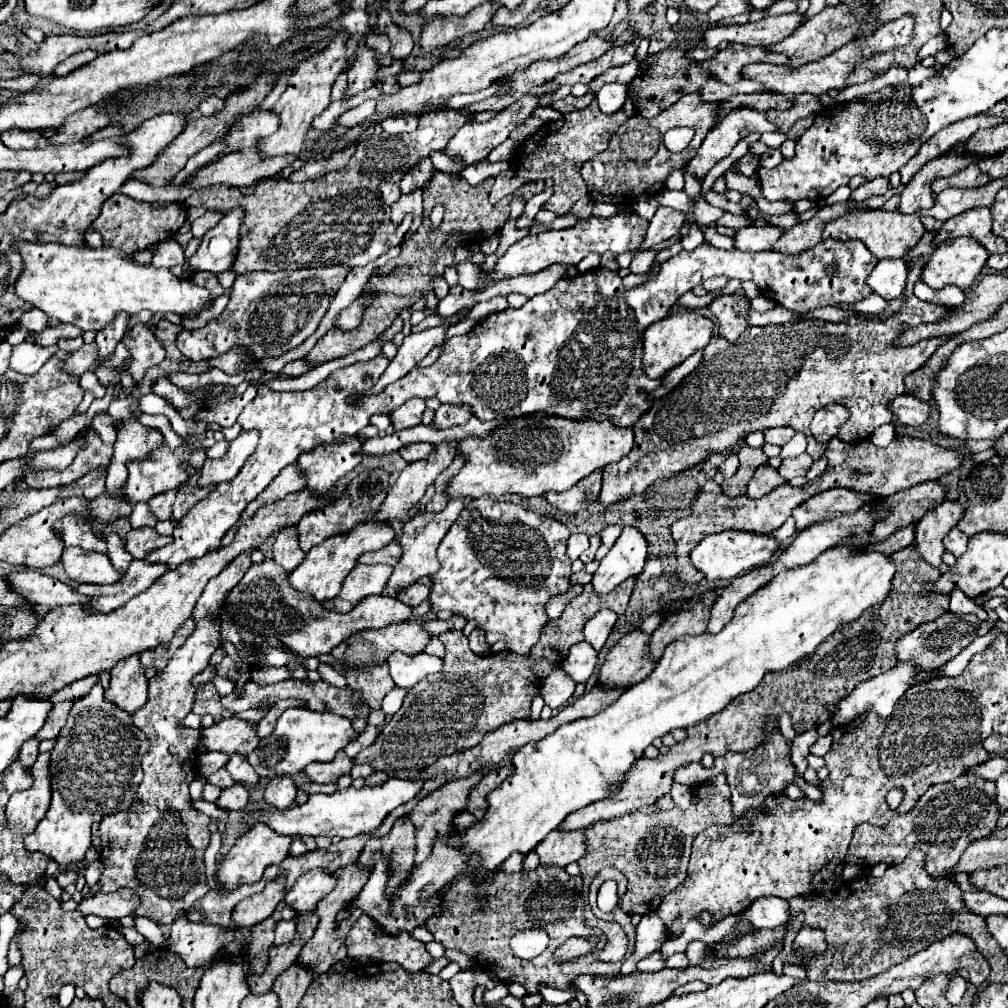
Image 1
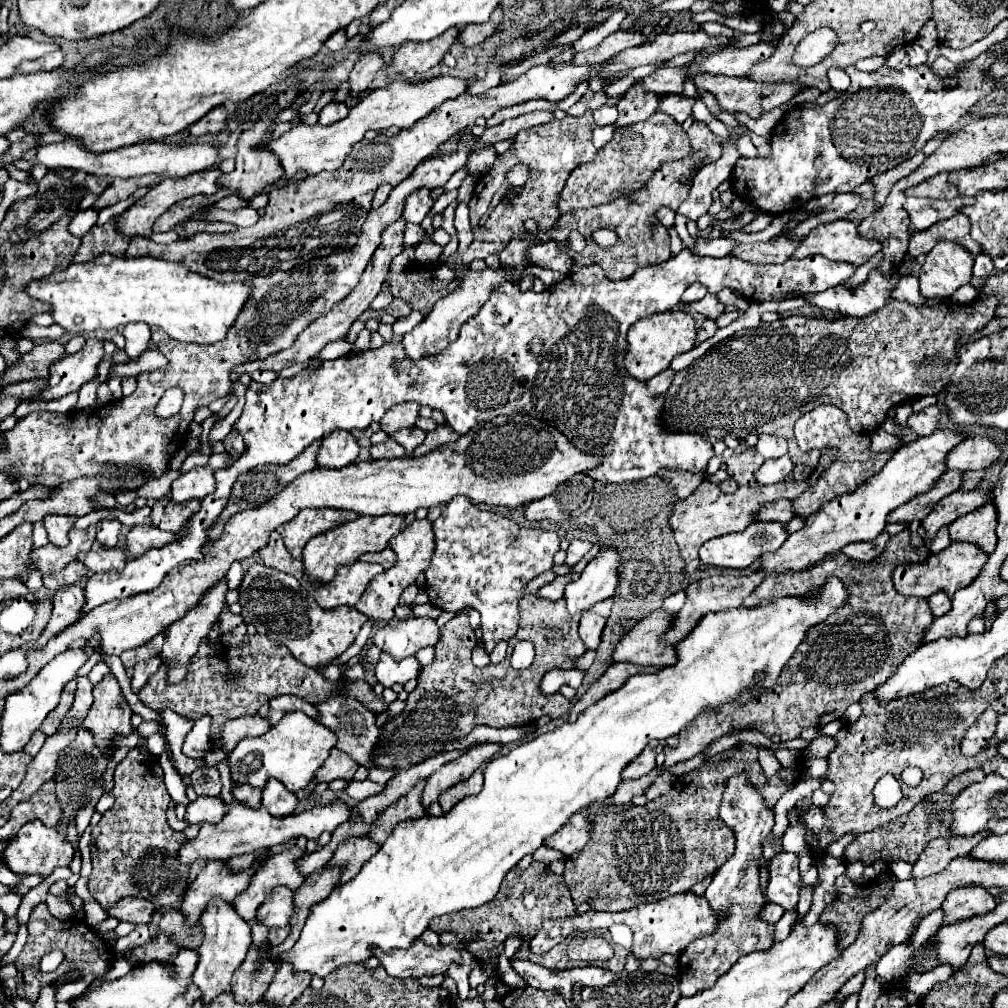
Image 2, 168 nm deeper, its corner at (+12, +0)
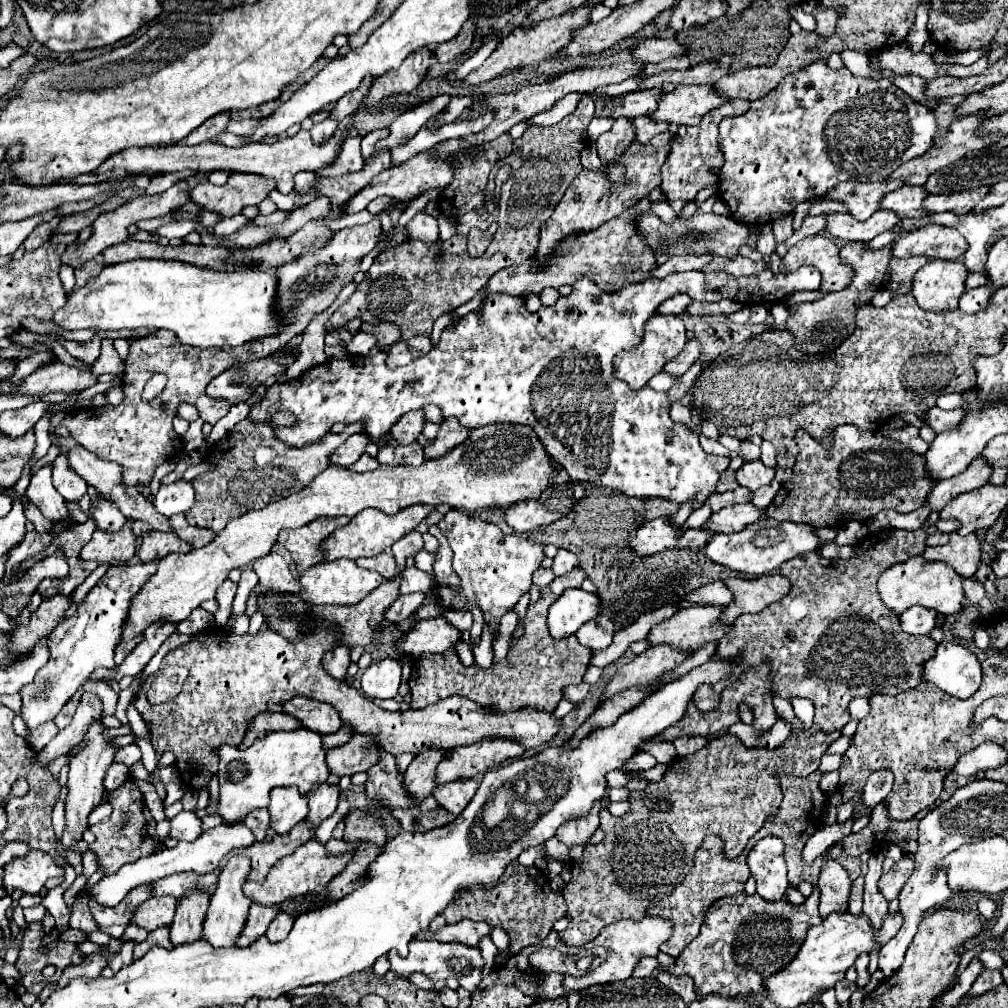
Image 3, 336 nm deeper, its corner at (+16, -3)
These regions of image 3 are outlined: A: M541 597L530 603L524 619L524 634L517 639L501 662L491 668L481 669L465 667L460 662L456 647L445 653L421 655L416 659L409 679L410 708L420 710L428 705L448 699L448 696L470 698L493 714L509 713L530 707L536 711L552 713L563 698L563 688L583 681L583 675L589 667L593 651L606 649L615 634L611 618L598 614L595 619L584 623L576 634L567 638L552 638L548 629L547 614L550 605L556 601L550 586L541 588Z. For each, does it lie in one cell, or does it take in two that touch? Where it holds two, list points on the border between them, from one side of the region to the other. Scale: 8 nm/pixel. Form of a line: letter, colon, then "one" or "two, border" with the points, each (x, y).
A: two, border (575, 634), (574, 637), (592, 652)

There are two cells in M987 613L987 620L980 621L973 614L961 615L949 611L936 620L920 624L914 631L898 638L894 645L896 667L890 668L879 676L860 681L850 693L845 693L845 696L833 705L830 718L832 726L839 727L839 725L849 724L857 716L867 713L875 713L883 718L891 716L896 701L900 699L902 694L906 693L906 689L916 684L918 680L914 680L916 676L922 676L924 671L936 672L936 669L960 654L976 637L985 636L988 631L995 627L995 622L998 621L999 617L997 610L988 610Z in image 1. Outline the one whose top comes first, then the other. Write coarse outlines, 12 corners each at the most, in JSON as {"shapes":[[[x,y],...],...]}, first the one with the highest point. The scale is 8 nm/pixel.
{"shapes":[[[949,611],[896,640],[897,663],[936,669],[995,627]],[[913,663],[860,681],[835,705],[833,727],[875,713],[887,718],[916,684]]]}

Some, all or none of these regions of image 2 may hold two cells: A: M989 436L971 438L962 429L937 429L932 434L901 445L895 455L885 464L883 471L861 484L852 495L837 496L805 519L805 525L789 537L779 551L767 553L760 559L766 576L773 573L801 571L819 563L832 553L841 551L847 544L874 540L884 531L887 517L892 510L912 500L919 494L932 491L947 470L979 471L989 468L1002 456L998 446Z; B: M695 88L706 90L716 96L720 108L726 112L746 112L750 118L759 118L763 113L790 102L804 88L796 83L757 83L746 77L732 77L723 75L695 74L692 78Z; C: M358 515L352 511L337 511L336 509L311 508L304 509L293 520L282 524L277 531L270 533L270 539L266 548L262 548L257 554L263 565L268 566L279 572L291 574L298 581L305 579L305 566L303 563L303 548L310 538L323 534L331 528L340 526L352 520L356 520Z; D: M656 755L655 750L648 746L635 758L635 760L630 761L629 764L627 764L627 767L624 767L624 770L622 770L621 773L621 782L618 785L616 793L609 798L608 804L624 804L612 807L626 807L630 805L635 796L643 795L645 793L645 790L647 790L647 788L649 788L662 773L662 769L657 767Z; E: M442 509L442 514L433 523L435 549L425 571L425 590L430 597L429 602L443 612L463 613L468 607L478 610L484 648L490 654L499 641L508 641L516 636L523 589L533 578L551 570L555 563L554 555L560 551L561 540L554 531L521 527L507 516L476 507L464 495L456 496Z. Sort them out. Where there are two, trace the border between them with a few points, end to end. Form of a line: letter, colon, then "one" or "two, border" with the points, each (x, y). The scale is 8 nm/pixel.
A: two, border (970, 437), (960, 443), (946, 457), (947, 469)
B: one
C: two, border (277, 531), (285, 547), (302, 561)
D: two, border (656, 766), (648, 773), (636, 779), (621, 781)
E: one

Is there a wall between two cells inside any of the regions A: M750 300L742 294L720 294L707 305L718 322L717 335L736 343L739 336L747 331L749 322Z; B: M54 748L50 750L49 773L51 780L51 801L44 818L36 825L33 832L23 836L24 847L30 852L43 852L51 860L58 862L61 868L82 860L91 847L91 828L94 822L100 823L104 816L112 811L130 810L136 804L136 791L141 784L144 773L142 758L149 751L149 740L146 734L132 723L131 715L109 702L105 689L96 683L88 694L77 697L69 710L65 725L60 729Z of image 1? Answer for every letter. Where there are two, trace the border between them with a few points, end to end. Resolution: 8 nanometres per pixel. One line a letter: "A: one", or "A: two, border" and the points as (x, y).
A: one
B: one

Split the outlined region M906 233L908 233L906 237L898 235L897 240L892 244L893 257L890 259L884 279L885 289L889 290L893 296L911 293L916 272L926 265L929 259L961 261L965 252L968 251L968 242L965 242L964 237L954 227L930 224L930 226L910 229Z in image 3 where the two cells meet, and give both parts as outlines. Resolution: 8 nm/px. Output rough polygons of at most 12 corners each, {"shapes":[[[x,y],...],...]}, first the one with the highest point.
{"shapes":[[[954,227],[898,235],[893,256],[961,261],[968,242]],[[898,258],[888,265],[884,287],[893,296],[911,293],[913,278],[929,258]]]}

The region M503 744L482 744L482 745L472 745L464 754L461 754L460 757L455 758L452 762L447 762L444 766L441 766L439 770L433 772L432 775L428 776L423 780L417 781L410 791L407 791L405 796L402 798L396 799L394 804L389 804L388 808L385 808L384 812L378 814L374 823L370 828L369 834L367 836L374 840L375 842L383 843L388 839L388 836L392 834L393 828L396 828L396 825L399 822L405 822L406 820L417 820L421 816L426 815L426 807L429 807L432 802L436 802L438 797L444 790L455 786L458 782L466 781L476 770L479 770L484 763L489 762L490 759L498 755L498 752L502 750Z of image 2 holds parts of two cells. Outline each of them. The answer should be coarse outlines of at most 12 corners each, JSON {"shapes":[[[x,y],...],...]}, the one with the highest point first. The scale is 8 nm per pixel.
{"shapes":[[[503,744],[472,745],[425,778],[429,807],[444,790],[466,781]],[[425,779],[378,814],[367,836],[383,843],[399,822],[427,816]]]}

